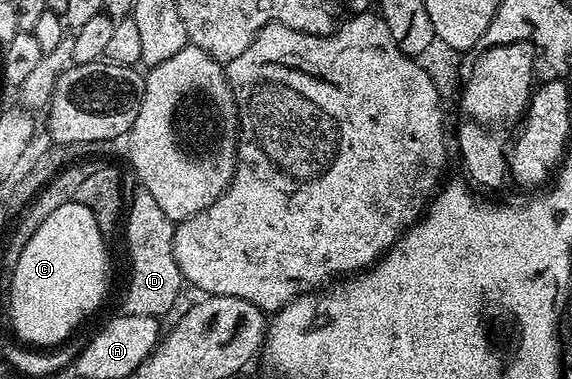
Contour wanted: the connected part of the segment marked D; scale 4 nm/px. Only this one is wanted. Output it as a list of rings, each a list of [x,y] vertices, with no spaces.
[[[137,188],[133,199],[128,199],[123,230],[125,226],[125,246],[129,249],[129,287],[119,307],[120,313],[160,319],[161,314],[167,313],[176,304],[183,279],[173,255],[174,225],[170,218],[163,216],[163,208],[159,208],[151,192]]]

